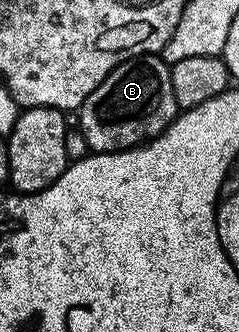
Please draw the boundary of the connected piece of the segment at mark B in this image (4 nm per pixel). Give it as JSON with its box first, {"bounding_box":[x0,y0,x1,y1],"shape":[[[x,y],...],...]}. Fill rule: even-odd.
{"bounding_box":[79,55,179,153],"shape":[[[160,55],[133,56],[121,61],[81,103],[79,129],[94,153],[122,152],[139,148],[161,136],[179,114],[175,90],[171,90],[171,67]]]}

